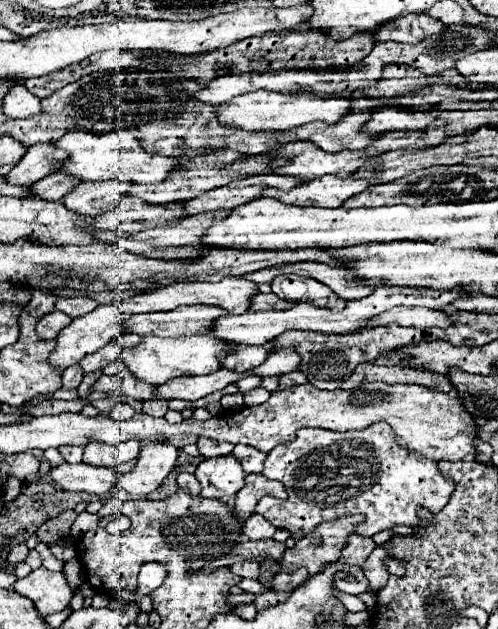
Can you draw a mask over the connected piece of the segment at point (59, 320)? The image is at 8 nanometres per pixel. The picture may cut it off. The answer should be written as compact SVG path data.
M51 312L37 324L37 334L43 340L53 340L53 338L57 338L59 330L63 330L63 326L71 324L71 320L73 318L67 316L65 312Z

